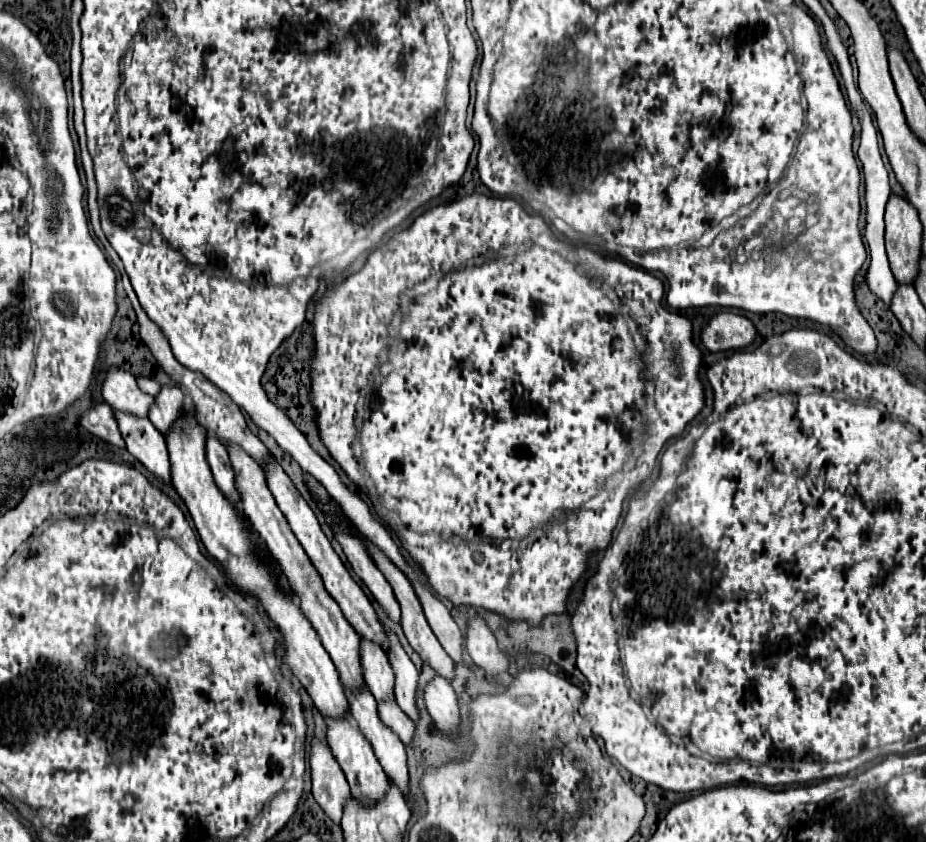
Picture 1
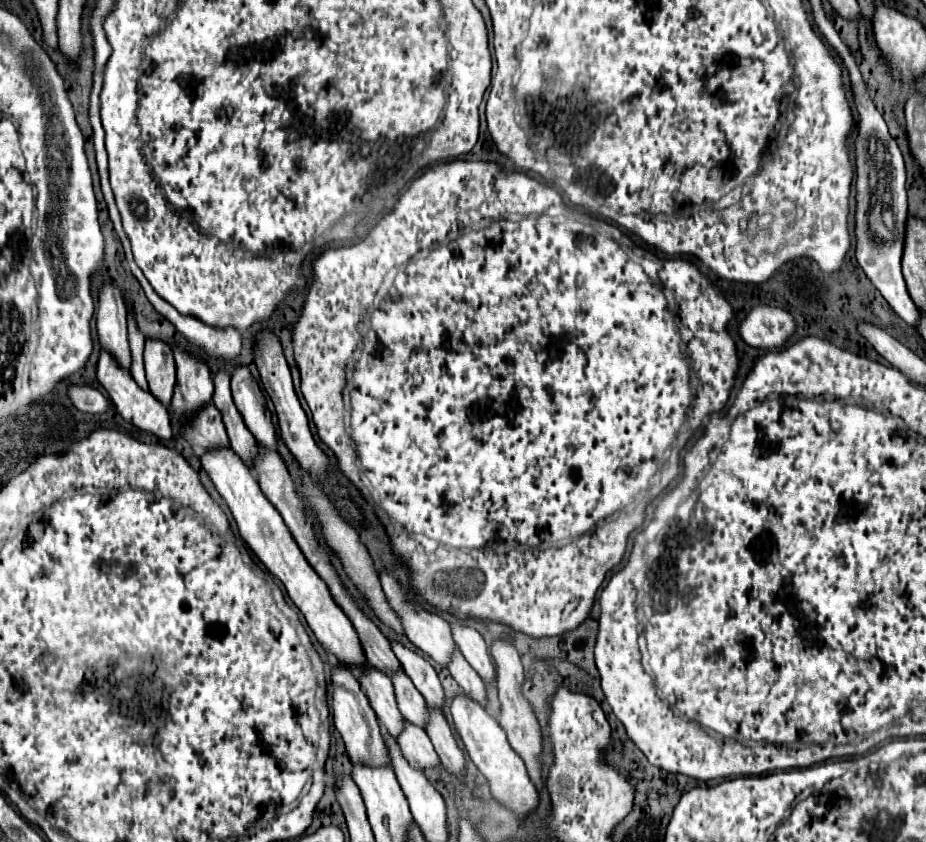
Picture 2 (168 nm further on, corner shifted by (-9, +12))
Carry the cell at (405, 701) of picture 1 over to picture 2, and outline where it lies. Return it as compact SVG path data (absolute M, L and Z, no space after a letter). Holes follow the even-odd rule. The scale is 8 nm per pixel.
M428 707L426 733L428 733L440 761L444 763L444 767L454 775L462 775L464 773L464 753L462 753L462 749L458 749L458 745L452 737L452 729L446 723L440 709Z

